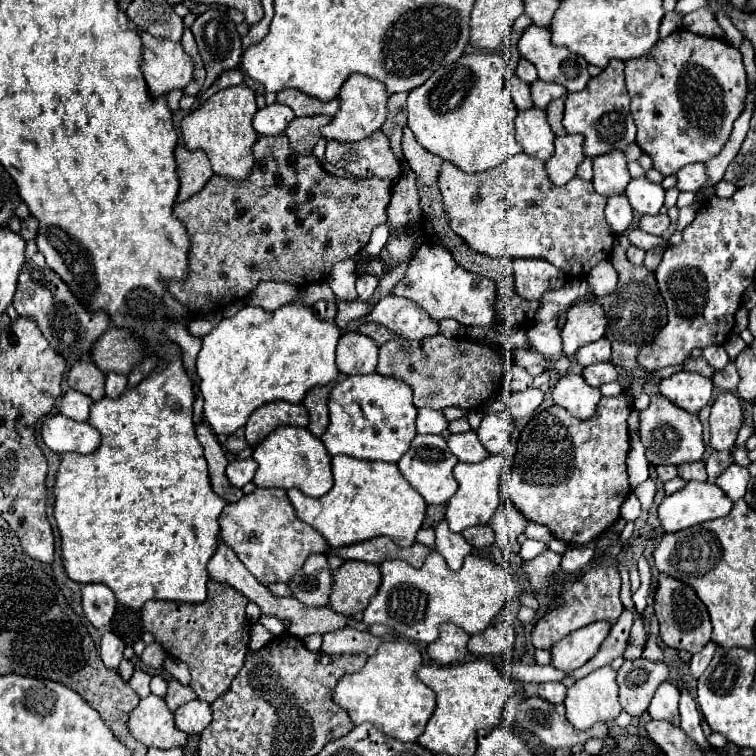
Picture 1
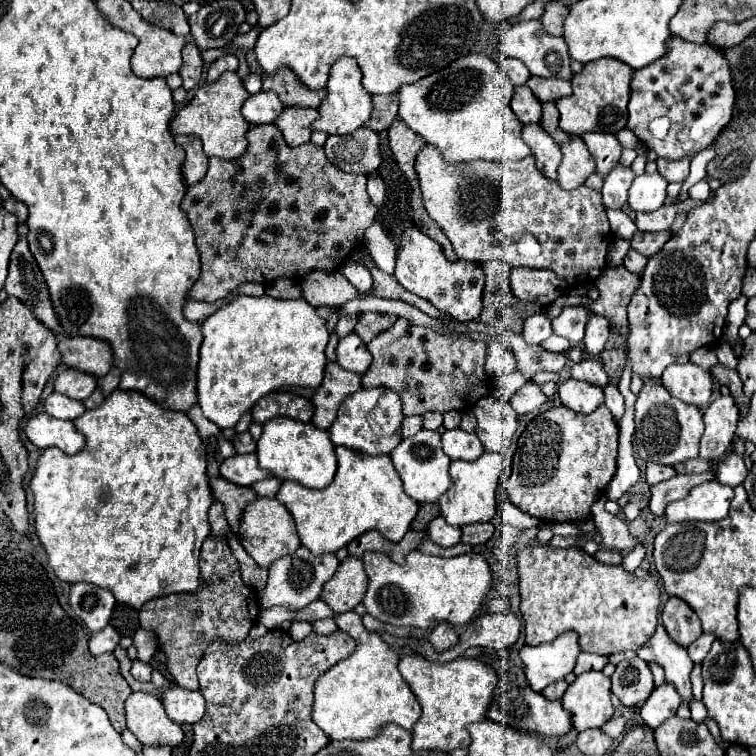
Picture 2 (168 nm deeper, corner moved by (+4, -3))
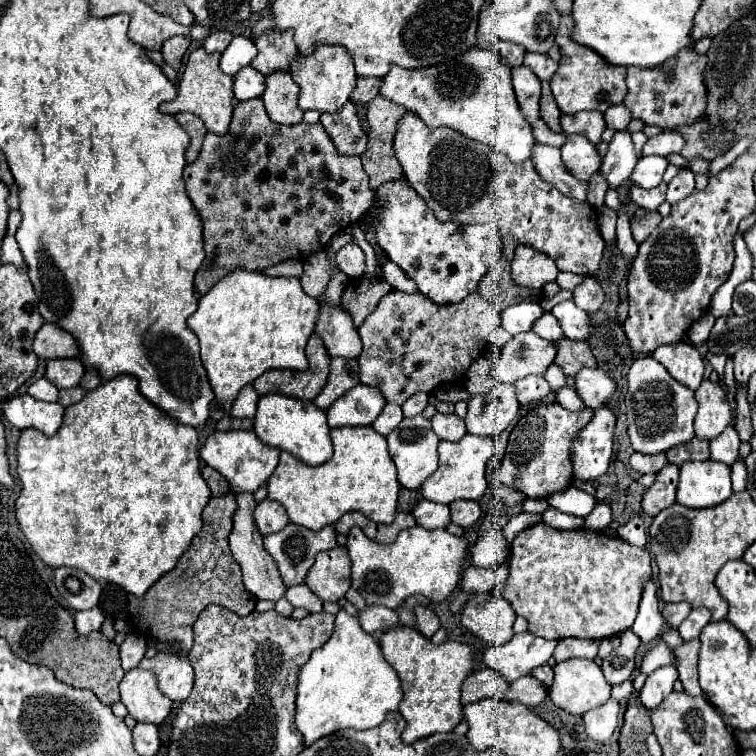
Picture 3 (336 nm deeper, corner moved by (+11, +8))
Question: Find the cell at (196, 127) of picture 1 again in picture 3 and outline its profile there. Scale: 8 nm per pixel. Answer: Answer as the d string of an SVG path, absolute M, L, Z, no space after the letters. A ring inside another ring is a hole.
M197 48L189 54L187 64L185 64L185 72L181 74L179 80L179 92L175 100L163 102L159 106L159 110L163 114L177 114L177 112L191 112L197 114L203 122L205 128L209 132L215 134L227 134L229 132L229 124L231 124L231 114L233 114L233 106L235 106L235 96L233 96L233 78L229 74L223 74L219 68L219 58L221 54L207 54L203 48Z

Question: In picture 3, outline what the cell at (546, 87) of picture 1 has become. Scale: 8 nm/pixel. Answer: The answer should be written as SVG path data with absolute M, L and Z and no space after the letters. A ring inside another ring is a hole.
M525 52L523 66L531 68L539 76L539 80L551 80L551 76L557 70L557 62L547 54L539 54L539 52Z

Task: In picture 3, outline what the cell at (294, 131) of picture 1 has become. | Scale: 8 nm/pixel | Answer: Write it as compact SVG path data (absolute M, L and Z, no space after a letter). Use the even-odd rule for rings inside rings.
M289 72L265 76L265 92L261 94L261 100L273 122L297 124L303 120L303 110L297 106L297 92L299 88Z

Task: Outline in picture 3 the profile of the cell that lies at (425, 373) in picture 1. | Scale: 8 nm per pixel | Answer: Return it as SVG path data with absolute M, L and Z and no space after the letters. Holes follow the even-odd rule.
M391 290L381 298L381 304L375 308L371 316L361 324L359 334L363 340L363 352L359 354L359 380L365 386L377 388L385 402L403 404L409 396L417 392L429 394L439 384L459 384L463 386L467 380L467 370L475 358L481 356L483 348L487 346L487 334L493 330L493 324L501 324L501 308L473 292L469 298L457 304L443 304L437 306L429 302L429 298L421 296L419 292L407 294L401 290Z

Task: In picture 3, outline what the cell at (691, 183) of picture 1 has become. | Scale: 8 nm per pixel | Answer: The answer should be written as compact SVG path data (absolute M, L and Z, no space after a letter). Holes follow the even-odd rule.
M661 132L653 138L647 140L647 144L643 146L643 154L657 154L657 156L667 156L671 152L679 152L683 148L685 140L679 132Z

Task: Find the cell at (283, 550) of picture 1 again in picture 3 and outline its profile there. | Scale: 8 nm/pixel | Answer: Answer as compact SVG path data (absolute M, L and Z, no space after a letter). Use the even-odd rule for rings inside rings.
M265 498L255 508L255 522L257 522L259 532L263 536L267 536L267 534L283 530L289 524L289 518L287 518L287 512L281 504Z

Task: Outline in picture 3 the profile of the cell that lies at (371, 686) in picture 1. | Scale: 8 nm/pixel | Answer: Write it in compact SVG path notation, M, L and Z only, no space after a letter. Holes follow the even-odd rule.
M341 610L335 616L334 632L327 644L317 648L311 654L309 662L299 672L299 686L297 686L297 700L295 700L297 704L295 726L303 734L303 746L307 748L315 740L343 728L367 730L367 728L379 726L385 720L387 712L393 712L399 708L401 700L403 700L401 682L397 678L397 672L383 658L379 642L361 628L357 616L349 616L345 610Z

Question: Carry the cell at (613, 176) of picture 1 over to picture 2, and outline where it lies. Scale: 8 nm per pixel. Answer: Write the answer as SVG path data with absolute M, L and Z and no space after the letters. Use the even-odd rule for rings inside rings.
M588 133L582 139L588 145L588 151L592 153L596 161L596 173L606 177L612 171L612 167L618 165L620 155L622 155L622 147L618 139L606 133Z

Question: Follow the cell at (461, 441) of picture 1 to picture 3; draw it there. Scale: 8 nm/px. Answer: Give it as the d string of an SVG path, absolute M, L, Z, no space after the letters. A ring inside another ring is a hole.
M435 414L431 418L431 426L433 432L441 438L441 440L449 440L449 442L457 442L465 436L465 422L463 418L459 418L457 414Z

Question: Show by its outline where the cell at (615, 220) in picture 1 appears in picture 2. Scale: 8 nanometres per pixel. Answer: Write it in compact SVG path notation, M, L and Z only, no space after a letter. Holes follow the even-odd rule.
M618 165L610 171L610 175L604 179L604 187L602 187L602 203L606 209L614 209L614 211L624 209L626 199L628 199L628 189L630 189L634 177L636 175L630 167Z

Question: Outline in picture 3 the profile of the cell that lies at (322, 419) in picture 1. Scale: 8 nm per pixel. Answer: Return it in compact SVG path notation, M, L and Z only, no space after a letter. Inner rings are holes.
M333 358L329 380L327 380L325 388L319 392L319 396L313 400L313 404L319 406L321 410L327 410L339 396L343 396L347 390L351 390L357 384L359 384L357 360Z

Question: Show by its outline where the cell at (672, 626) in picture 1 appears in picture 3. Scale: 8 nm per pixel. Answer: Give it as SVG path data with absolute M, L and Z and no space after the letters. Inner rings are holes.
M669 602L663 608L663 616L673 628L677 628L687 618L689 612L691 612L691 606L685 604L685 602Z

